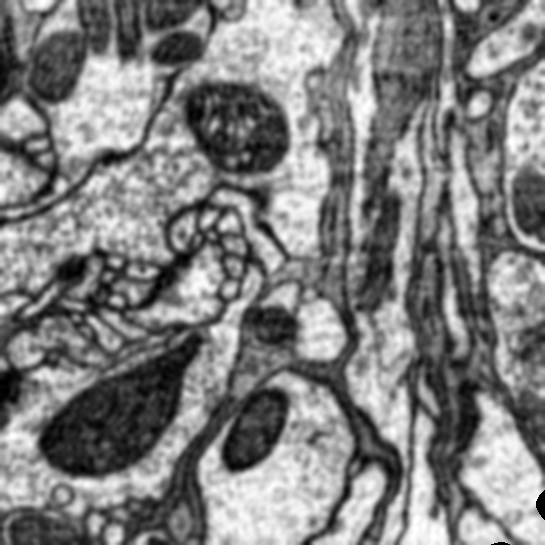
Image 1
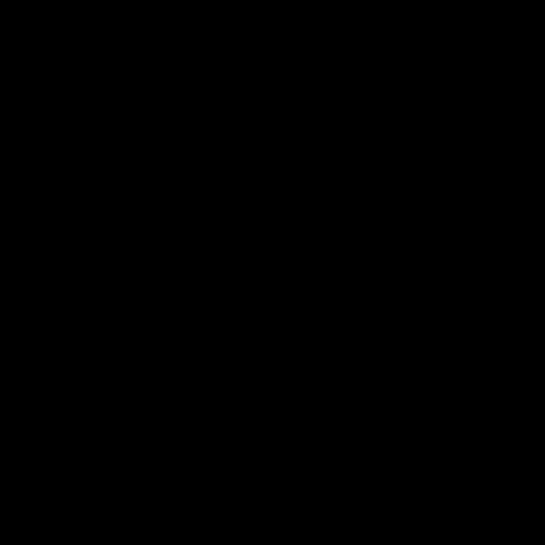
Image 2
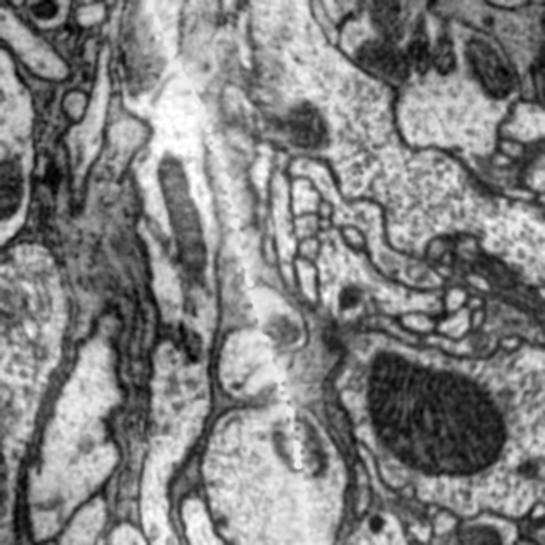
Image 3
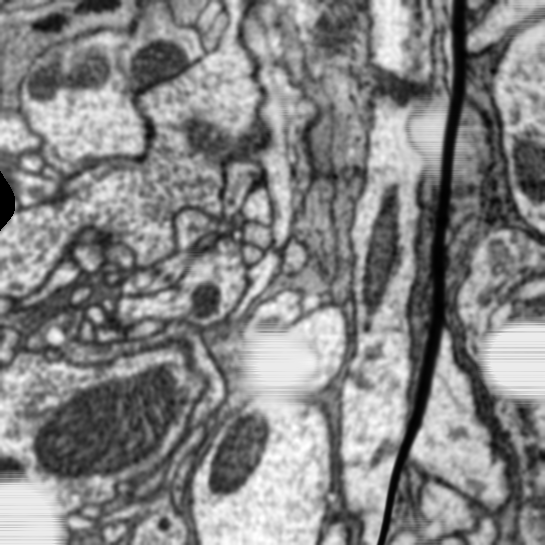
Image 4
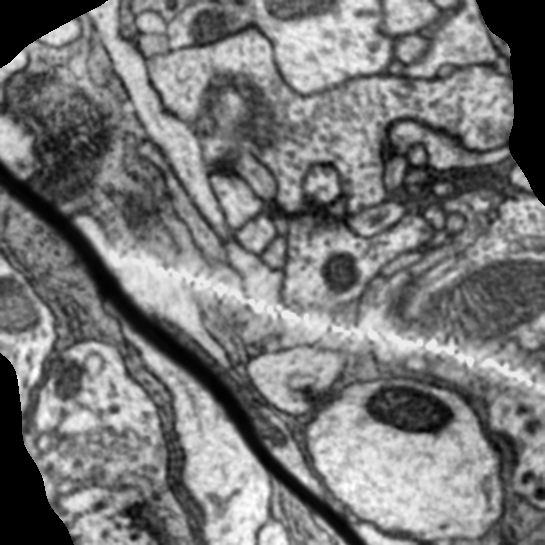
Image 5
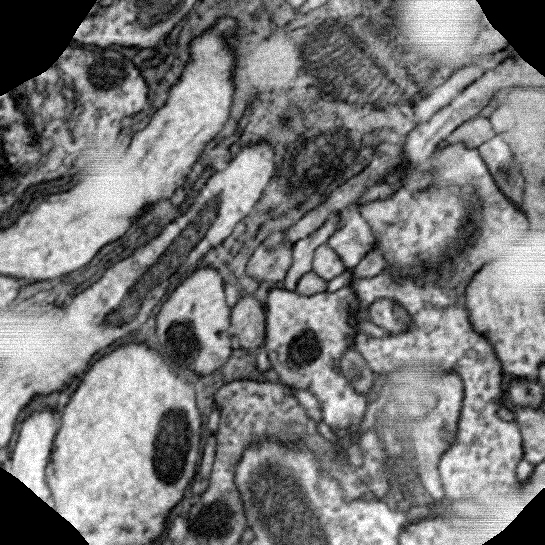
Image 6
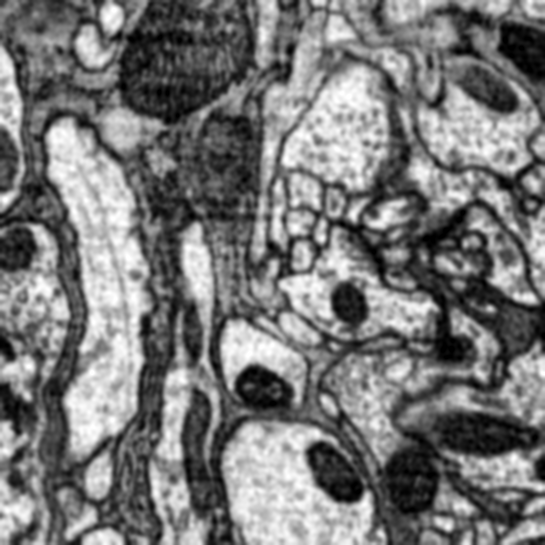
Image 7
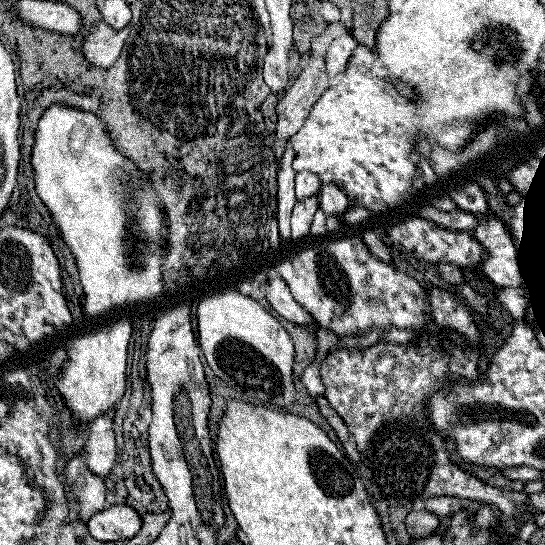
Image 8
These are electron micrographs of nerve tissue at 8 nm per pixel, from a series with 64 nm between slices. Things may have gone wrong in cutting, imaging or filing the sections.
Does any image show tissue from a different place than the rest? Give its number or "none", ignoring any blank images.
none

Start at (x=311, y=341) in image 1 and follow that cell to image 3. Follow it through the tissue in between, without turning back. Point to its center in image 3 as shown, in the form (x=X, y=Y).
(x=248, y=370)

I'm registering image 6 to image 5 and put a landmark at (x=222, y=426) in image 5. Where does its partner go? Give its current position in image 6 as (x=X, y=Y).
(x=99, y=218)

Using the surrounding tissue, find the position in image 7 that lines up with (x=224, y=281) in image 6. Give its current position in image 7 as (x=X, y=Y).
(x=245, y=313)

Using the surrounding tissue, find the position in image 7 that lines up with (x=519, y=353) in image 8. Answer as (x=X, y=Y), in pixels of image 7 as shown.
(x=534, y=371)

